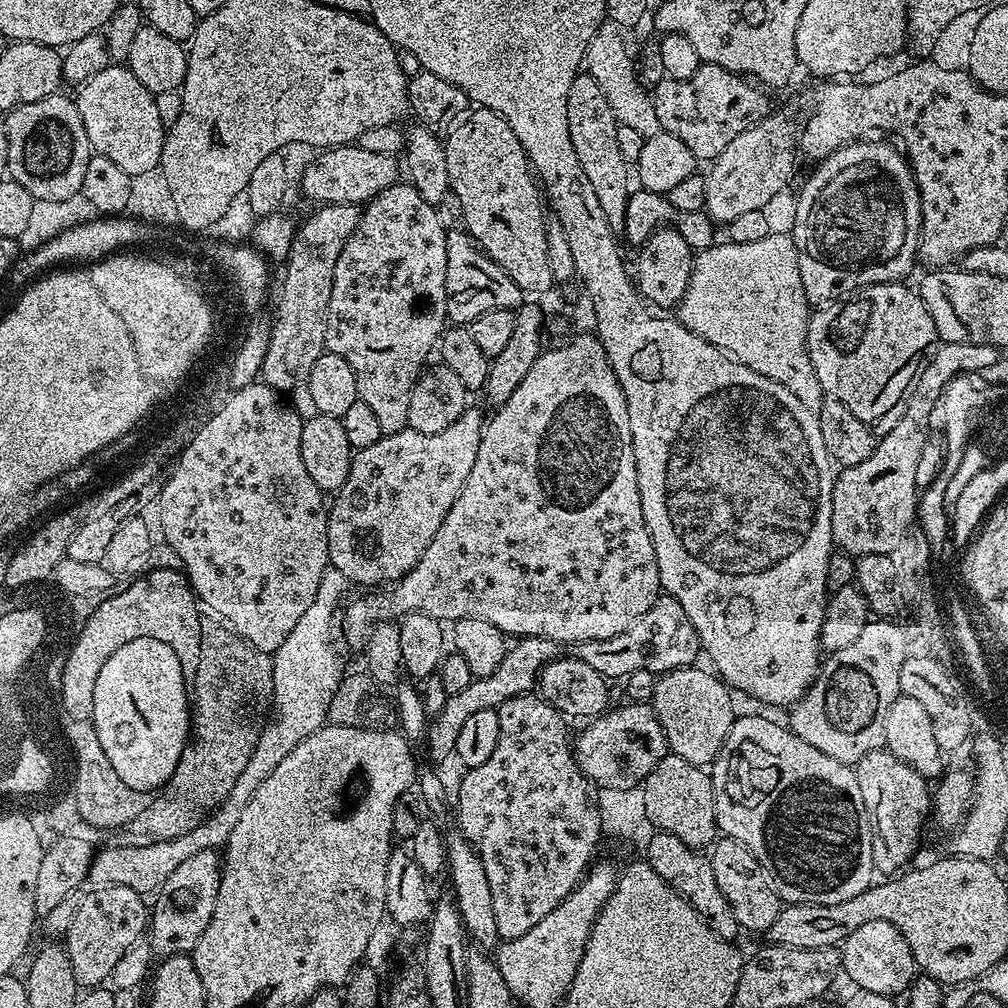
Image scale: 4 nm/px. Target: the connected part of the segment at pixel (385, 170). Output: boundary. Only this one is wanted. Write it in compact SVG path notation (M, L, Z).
M358 142L341 144L338 148L330 148L321 151L311 162L305 163L300 176L300 188L312 200L317 200L317 205L355 205L363 206L378 194L385 192L390 186L394 186L401 179L400 168L396 165L396 156L386 154L374 154L374 150L362 150Z

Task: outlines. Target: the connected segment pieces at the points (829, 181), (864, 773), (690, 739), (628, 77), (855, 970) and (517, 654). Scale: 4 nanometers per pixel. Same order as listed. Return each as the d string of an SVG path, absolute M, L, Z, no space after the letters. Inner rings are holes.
M865 138L857 140L855 144L842 146L834 154L830 154L825 160L819 161L816 168L804 184L800 197L796 200L796 217L792 220L790 235L794 246L798 250L798 270L802 274L802 290L806 290L806 298L809 305L828 306L831 300L843 301L861 290L867 290L875 284L895 284L905 279L904 275L918 264L920 254L920 238L924 231L922 222L922 202L920 191L916 185L916 176L912 173L912 165L908 163L903 151L895 143L887 144L884 138Z
M887 750L871 752L854 767L858 786L862 786L862 798L866 802L868 817L872 820L872 849L876 871L880 874L899 873L913 863L912 855L920 848L924 823L933 811L933 793L929 781L918 774L918 770L894 758L894 754Z
M689 666L686 668L676 668L673 672L665 672L659 677L656 689L652 692L650 703L656 717L658 718L662 730L666 734L668 751L674 755L681 756L690 763L708 766L719 756L724 748L724 743L728 740L728 735L732 729L732 723L736 720L737 709L732 709L732 696L727 684L720 679L715 671L707 667Z
M605 19L604 23L598 26L594 38L590 38L590 46L586 46L583 67L586 69L586 75L598 82L602 95L606 97L606 106L614 110L616 123L630 126L630 130L635 130L647 138L658 134L662 129L649 89L640 84L634 56L633 53L628 53L628 44L624 41L624 36L625 29L620 28L614 21Z
M879 920L878 922L866 922L866 926L858 926L858 930L854 930L844 939L842 957L843 975L848 975L857 984L855 987L862 992L873 992L874 994L882 994L883 996L896 998L899 997L899 992L907 993L910 985L918 976L916 959L906 942L906 938L902 938L902 934L897 928L890 926L890 922L882 922Z
M537 636L517 639L509 647L506 658L502 658L502 663L499 664L498 670L494 670L494 674L484 679L473 678L466 690L448 697L442 712L430 720L426 748L432 751L433 758L444 760L455 753L458 734L462 731L466 718L470 718L470 714L478 710L499 709L500 705L505 704L510 698L531 693L537 687L541 670L551 660L557 659L557 656L558 646L552 640Z

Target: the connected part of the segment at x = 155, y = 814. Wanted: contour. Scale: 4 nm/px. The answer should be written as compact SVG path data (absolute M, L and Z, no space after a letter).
M221 628L215 634L201 635L198 669L190 682L190 735L179 756L179 764L170 780L159 791L152 803L134 820L117 829L116 842L120 846L150 846L172 841L194 830L214 812L231 792L266 723L273 696L273 662L269 653L250 647L235 631Z

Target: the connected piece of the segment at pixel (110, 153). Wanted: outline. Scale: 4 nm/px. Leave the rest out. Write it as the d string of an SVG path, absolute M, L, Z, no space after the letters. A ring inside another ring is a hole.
M120 62L109 63L108 68L94 74L90 82L79 85L77 92L80 93L75 93L74 99L78 106L78 114L82 114L82 126L86 126L86 138L90 138L93 153L110 158L110 161L131 177L160 166L166 126L162 118L158 118L155 95L146 90L146 86L138 82L138 78L134 78L128 67Z

